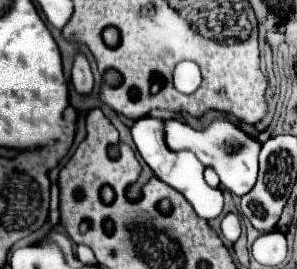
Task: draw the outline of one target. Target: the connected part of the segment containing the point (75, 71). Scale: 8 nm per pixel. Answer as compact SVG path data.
M78 52L74 56L74 66L72 66L72 84L80 94L88 94L94 86L94 78L92 78L92 70L90 64L86 60L86 56L82 52Z

